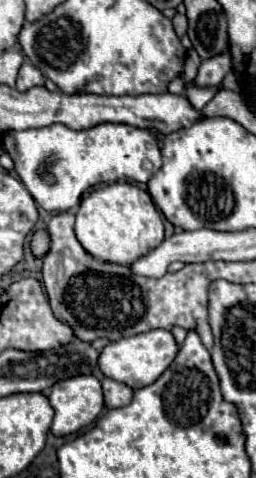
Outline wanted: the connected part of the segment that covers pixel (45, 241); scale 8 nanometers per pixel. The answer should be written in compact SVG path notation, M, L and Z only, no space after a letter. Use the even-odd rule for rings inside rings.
M45 228L33 230L33 234L31 234L31 254L33 254L35 258L43 260L43 258L47 256L49 248L51 248L51 236L49 236L49 230L45 230Z

